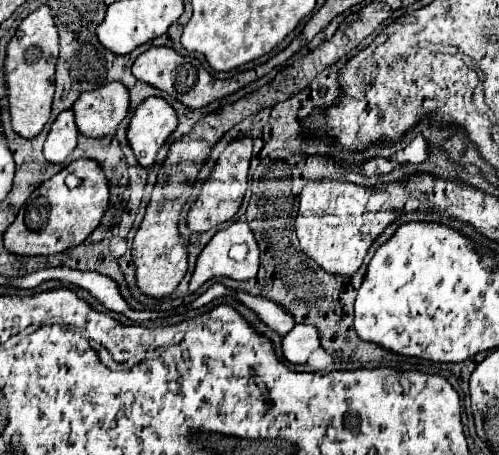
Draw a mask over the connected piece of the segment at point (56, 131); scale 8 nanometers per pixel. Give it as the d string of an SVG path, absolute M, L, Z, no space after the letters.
M66 109L52 123L50 133L44 143L44 157L50 163L62 163L76 149L78 143L78 127L74 123L74 111Z

